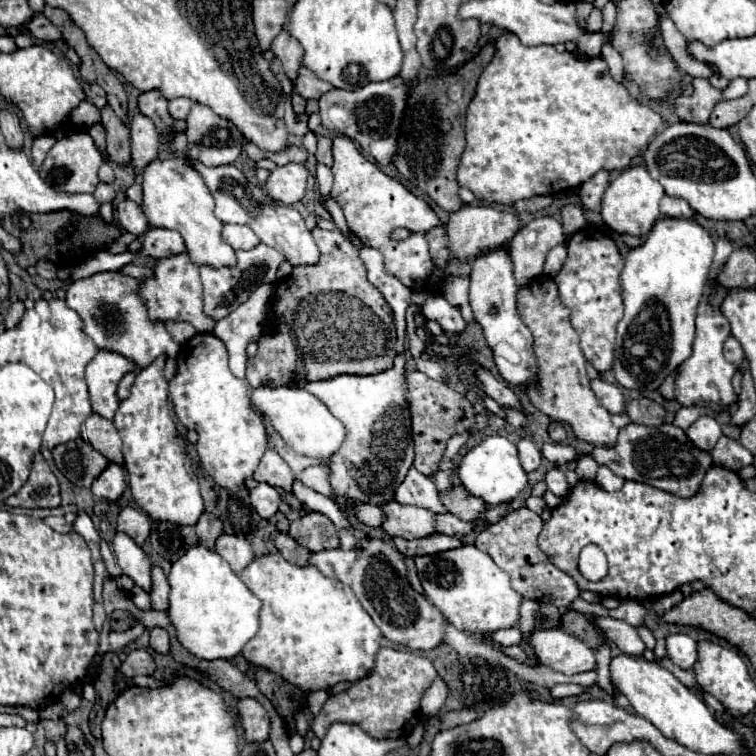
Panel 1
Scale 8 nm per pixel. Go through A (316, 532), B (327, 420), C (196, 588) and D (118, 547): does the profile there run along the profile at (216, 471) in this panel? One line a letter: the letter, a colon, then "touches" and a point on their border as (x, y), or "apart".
A: apart
B: touches (255, 410)
C: apart
D: apart

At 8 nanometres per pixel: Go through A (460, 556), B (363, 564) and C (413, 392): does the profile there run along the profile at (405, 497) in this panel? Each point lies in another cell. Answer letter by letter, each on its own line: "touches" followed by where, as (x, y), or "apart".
A: apart
B: apart
C: touches (420, 471)

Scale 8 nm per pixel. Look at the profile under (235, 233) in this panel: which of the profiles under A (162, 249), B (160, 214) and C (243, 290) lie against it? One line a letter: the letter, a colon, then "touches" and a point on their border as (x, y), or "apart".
A: apart
B: touches (224, 240)
C: touches (248, 250)

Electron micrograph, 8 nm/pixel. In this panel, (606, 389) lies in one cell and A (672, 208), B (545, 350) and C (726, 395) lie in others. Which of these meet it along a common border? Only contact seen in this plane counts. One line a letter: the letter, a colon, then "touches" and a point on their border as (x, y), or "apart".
A: apart
B: touches (600, 401)
C: apart

